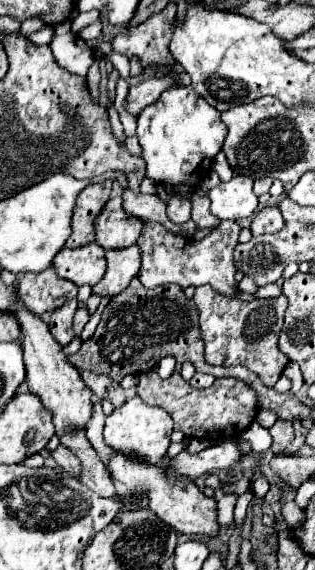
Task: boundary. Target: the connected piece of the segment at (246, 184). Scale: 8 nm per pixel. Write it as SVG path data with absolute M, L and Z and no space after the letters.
M234 176L230 182L222 182L208 192L210 212L218 220L242 220L250 218L258 206L258 198L252 192L252 178Z

